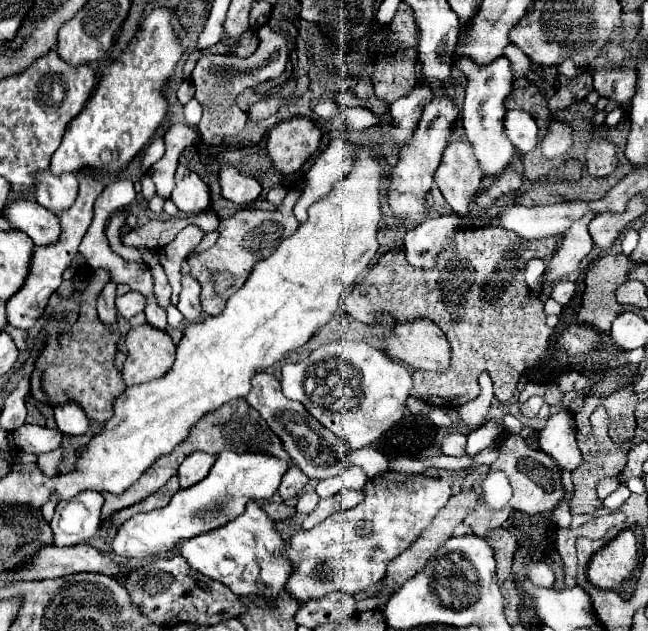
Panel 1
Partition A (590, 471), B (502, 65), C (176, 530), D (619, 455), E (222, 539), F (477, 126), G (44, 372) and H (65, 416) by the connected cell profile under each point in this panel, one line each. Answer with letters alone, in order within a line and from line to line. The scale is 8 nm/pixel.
A D
B F
C
E
G
H

